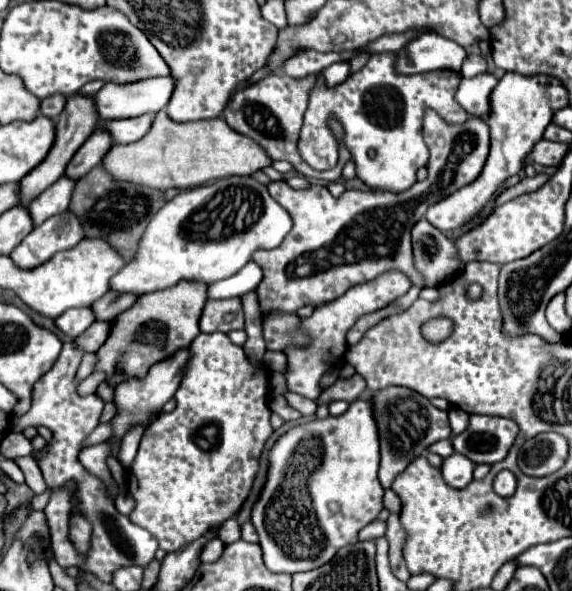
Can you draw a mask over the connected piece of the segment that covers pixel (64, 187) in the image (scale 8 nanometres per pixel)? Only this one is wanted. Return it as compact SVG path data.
M62 175L56 183L52 183L48 189L44 189L36 199L32 199L28 205L28 211L34 219L34 225L40 225L48 217L66 211L70 199L72 199L74 185L76 185L74 179Z

